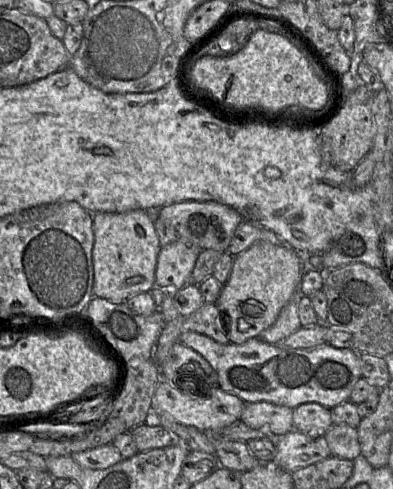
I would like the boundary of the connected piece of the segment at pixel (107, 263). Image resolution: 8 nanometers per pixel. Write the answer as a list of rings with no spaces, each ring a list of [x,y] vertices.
[[[137,209],[124,213],[92,213],[94,297],[123,303],[129,297],[149,292],[156,286],[155,271],[161,249],[154,226],[156,211]]]

